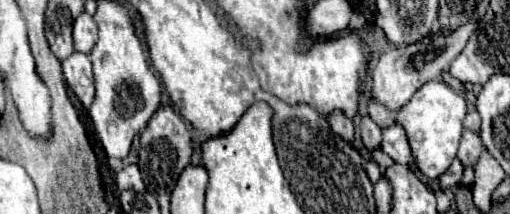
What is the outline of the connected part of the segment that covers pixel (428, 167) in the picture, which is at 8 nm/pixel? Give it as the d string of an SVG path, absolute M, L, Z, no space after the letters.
M432 80L426 82L414 96L412 100L400 108L396 114L396 122L406 130L416 168L430 180L440 178L450 162L456 158L460 136L462 136L462 122L466 116L466 100L462 94L454 92L446 82L442 80Z

